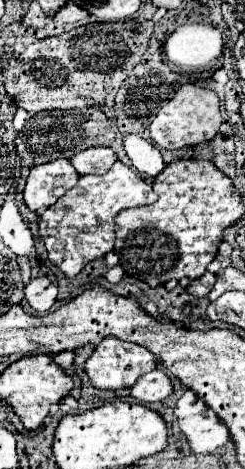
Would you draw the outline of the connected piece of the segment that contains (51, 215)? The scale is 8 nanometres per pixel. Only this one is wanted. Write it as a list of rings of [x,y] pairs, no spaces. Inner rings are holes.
[[[116,161],[106,175],[84,175],[66,191],[52,207],[40,217],[40,237],[46,245],[48,259],[68,279],[76,277],[90,261],[104,257],[114,249],[114,217],[128,207],[150,205],[156,201],[152,185],[146,183],[136,171]]]

